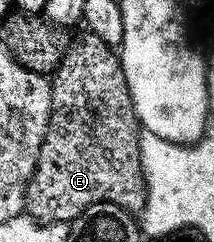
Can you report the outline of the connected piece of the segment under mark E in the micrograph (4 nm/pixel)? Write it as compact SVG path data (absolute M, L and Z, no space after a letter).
M85 33L82 39L64 48L61 63L51 76L51 117L37 168L25 191L25 211L39 223L68 224L83 209L96 203L114 203L130 213L145 208L145 178L141 168L139 141L143 130L137 122L135 105L127 89L127 77L118 52L99 36Z

